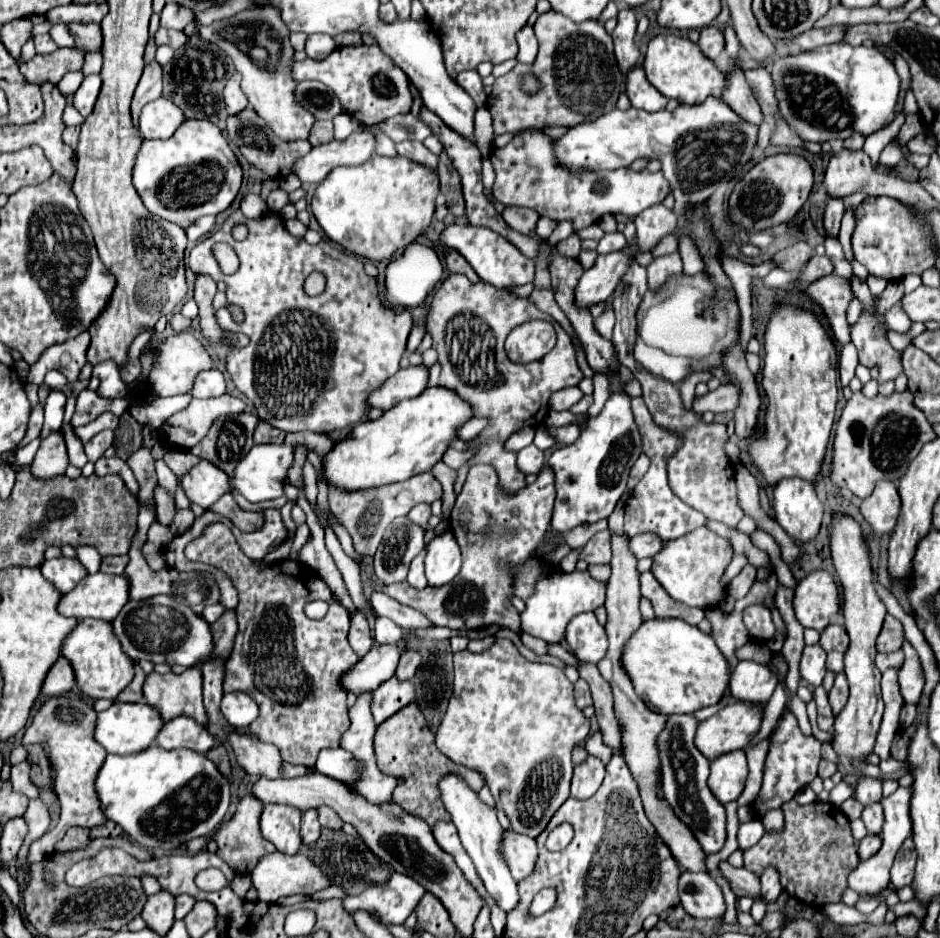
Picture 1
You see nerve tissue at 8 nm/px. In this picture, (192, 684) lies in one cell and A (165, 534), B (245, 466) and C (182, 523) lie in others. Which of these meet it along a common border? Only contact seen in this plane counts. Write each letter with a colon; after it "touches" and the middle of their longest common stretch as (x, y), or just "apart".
A: apart
B: apart
C: apart

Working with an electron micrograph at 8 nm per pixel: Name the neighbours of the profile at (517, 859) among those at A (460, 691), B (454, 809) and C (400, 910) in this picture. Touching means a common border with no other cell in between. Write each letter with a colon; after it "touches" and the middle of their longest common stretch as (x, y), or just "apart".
A: touches (523, 834)
B: touches (506, 858)
C: apart

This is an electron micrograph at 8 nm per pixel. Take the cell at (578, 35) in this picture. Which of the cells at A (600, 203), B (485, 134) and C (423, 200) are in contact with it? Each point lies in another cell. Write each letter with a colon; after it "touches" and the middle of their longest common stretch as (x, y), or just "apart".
A: touches (528, 129)
B: touches (491, 119)
C: apart

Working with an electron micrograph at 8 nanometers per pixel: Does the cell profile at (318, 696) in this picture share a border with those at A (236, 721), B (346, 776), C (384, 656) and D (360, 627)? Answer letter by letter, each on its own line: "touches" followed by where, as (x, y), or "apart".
A: touches (253, 700)
B: touches (319, 753)
C: touches (344, 672)
D: touches (348, 638)

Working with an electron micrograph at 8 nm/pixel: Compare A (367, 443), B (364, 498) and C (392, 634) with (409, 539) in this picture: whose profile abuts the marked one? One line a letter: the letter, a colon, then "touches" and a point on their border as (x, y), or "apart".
A: apart
B: touches (384, 532)
C: apart

